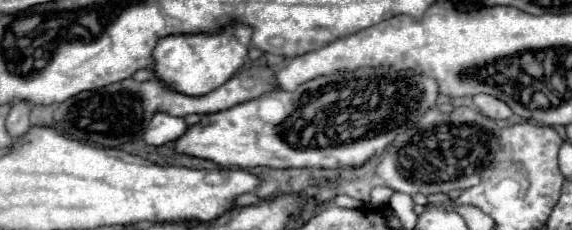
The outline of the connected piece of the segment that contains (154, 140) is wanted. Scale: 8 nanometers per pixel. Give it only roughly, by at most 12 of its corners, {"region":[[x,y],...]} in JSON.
{"region":[[167,112],[151,118],[143,138],[163,146],[175,142],[185,130],[183,118]]}

